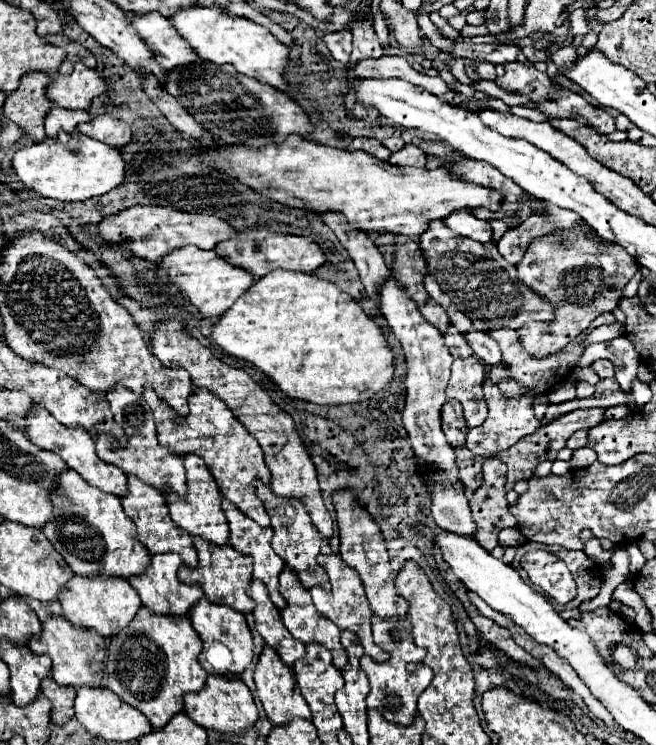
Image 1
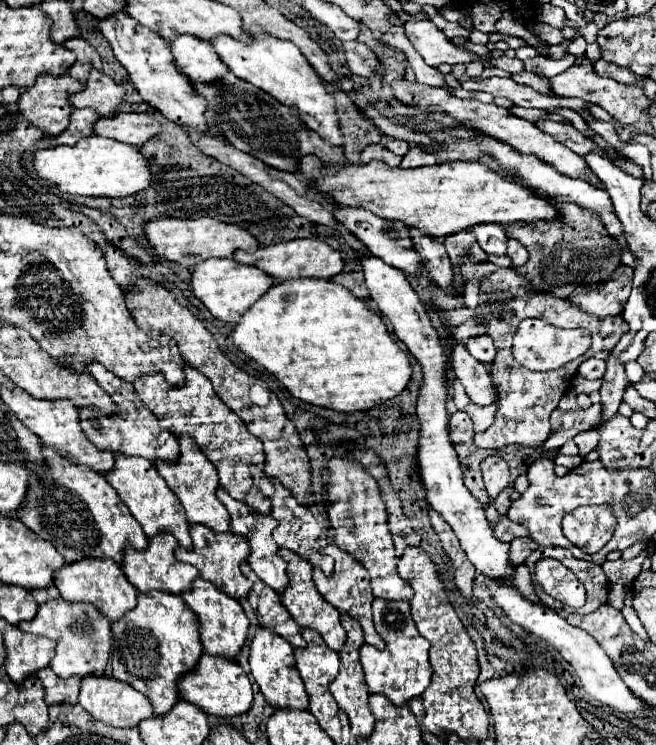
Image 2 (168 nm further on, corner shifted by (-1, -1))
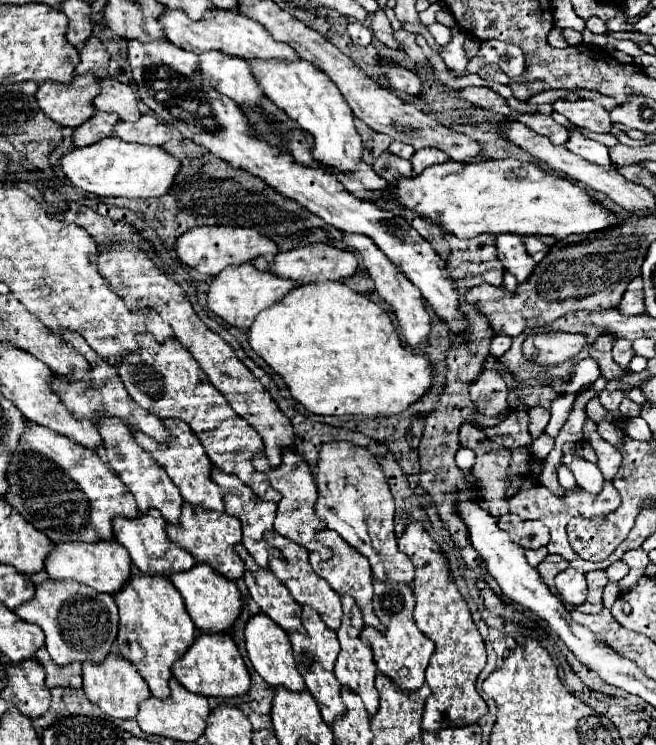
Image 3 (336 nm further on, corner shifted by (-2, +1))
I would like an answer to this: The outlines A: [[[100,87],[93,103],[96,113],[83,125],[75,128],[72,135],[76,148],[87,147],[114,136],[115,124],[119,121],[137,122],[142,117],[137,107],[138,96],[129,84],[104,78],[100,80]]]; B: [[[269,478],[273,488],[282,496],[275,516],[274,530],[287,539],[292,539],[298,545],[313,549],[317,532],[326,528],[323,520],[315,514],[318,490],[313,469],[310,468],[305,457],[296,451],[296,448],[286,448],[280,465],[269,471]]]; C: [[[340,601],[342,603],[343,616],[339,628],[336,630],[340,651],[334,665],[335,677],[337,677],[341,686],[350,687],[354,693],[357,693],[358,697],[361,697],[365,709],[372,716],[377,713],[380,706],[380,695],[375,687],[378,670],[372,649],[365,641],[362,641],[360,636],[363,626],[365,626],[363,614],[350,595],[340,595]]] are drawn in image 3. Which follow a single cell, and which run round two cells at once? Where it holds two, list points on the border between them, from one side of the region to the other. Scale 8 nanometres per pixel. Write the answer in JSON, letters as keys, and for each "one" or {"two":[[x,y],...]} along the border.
{"A":{"two":[[96,111],[113,111],[120,120]]},"B":"one","C":"one"}

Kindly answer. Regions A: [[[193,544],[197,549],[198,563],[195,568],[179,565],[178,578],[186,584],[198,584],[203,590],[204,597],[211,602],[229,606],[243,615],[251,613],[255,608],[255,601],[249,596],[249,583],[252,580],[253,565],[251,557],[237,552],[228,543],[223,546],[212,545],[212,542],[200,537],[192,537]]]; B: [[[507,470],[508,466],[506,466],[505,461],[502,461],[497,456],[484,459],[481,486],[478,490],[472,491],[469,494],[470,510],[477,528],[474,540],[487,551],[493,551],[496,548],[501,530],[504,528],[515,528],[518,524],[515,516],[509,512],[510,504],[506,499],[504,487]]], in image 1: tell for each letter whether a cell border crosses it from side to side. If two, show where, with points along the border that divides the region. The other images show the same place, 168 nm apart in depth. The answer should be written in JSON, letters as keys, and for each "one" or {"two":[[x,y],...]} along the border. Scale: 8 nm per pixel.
{"A":"one","B":"one"}

